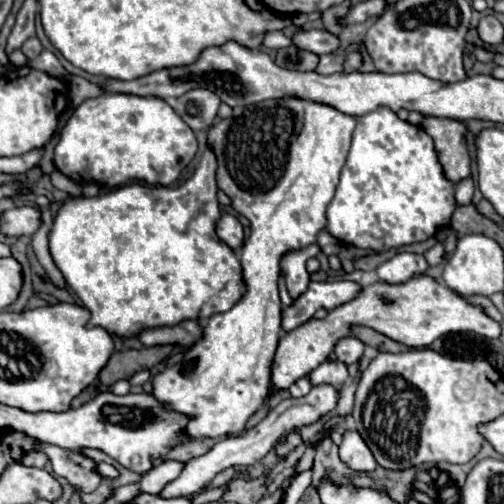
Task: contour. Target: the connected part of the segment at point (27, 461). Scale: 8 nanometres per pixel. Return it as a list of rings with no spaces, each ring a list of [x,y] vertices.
[[[28,452],[28,454],[24,454],[21,462],[25,466],[42,469],[46,465],[46,462],[48,462],[48,458],[46,458],[46,454],[42,454],[42,452]]]

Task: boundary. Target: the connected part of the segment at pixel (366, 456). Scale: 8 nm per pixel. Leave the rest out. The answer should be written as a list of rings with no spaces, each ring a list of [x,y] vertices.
[[[346,430],[342,434],[342,444],[340,444],[340,458],[354,470],[374,470],[376,460],[366,446],[366,442],[360,438],[356,430]]]

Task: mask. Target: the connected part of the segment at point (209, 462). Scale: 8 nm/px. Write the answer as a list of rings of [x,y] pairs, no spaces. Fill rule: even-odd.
[[[314,386],[306,396],[302,398],[286,398],[282,400],[260,424],[256,424],[252,430],[246,430],[240,436],[230,436],[220,440],[210,452],[206,452],[204,456],[192,458],[184,464],[184,470],[180,472],[178,478],[174,478],[172,482],[168,482],[168,486],[164,486],[164,490],[160,490],[160,498],[178,498],[178,496],[190,496],[190,494],[198,494],[200,490],[206,488],[206,484],[220,474],[226,468],[234,468],[234,466],[252,466],[258,460],[262,460],[278,442],[278,438],[284,432],[292,432],[292,430],[300,430],[312,422],[316,422],[322,414],[330,412],[336,408],[338,402],[338,390],[334,386]]]

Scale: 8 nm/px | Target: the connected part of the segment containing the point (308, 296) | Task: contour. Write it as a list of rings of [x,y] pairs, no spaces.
[[[310,282],[308,290],[300,294],[288,308],[282,310],[282,330],[290,332],[308,322],[318,308],[336,308],[350,302],[360,292],[356,282]]]

